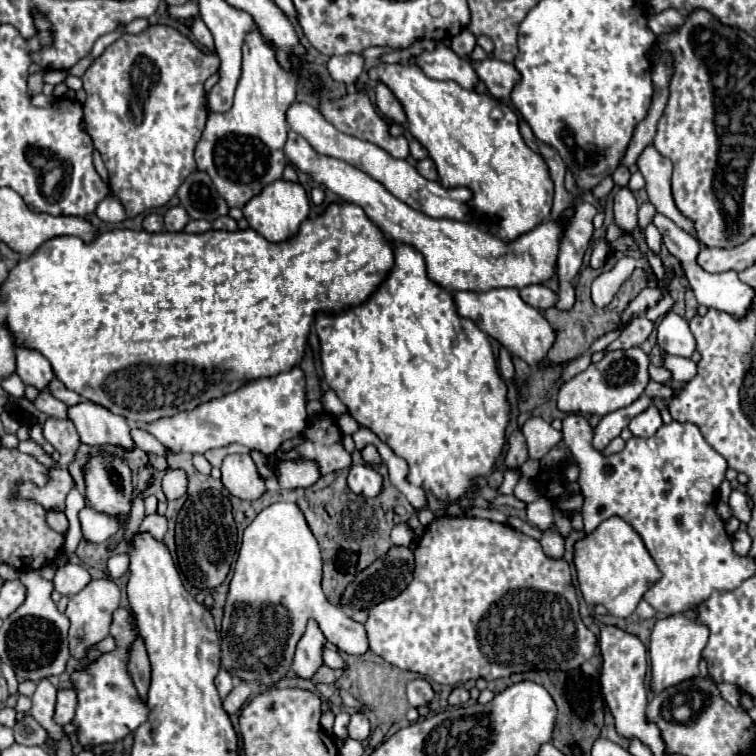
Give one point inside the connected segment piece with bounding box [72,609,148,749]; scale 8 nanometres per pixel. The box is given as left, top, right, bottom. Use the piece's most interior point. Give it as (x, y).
(108, 709)

